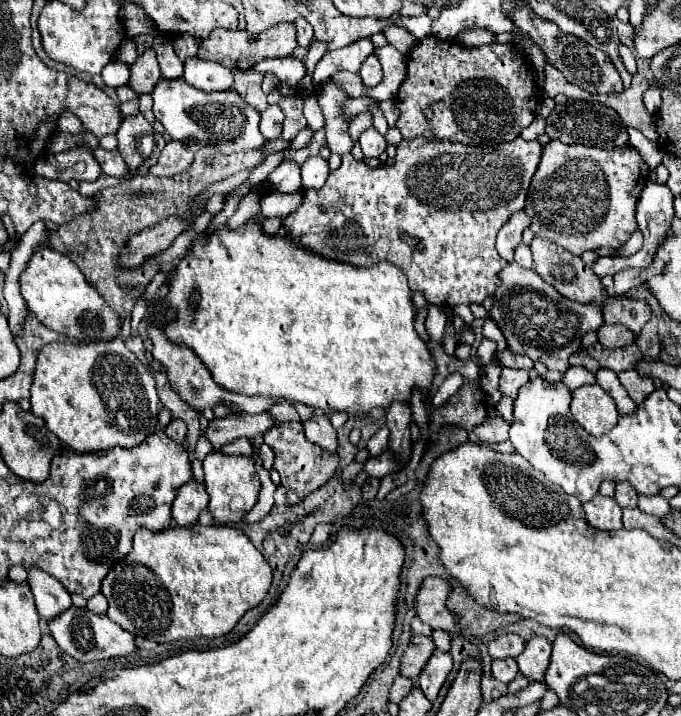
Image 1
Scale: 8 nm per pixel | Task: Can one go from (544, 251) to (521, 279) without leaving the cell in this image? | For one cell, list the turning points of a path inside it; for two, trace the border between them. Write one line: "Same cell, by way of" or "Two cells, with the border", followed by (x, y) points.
Two cells, with the border (533, 269), (544, 282), (553, 286), (553, 289), (556, 289), (562, 296), (574, 302), (585, 305), (600, 302)

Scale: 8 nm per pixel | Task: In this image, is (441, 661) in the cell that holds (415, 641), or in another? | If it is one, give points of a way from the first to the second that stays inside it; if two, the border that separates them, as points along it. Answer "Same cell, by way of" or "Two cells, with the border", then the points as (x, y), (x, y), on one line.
Two cells, with the border (416, 682), (420, 672), (427, 665), (435, 649)

